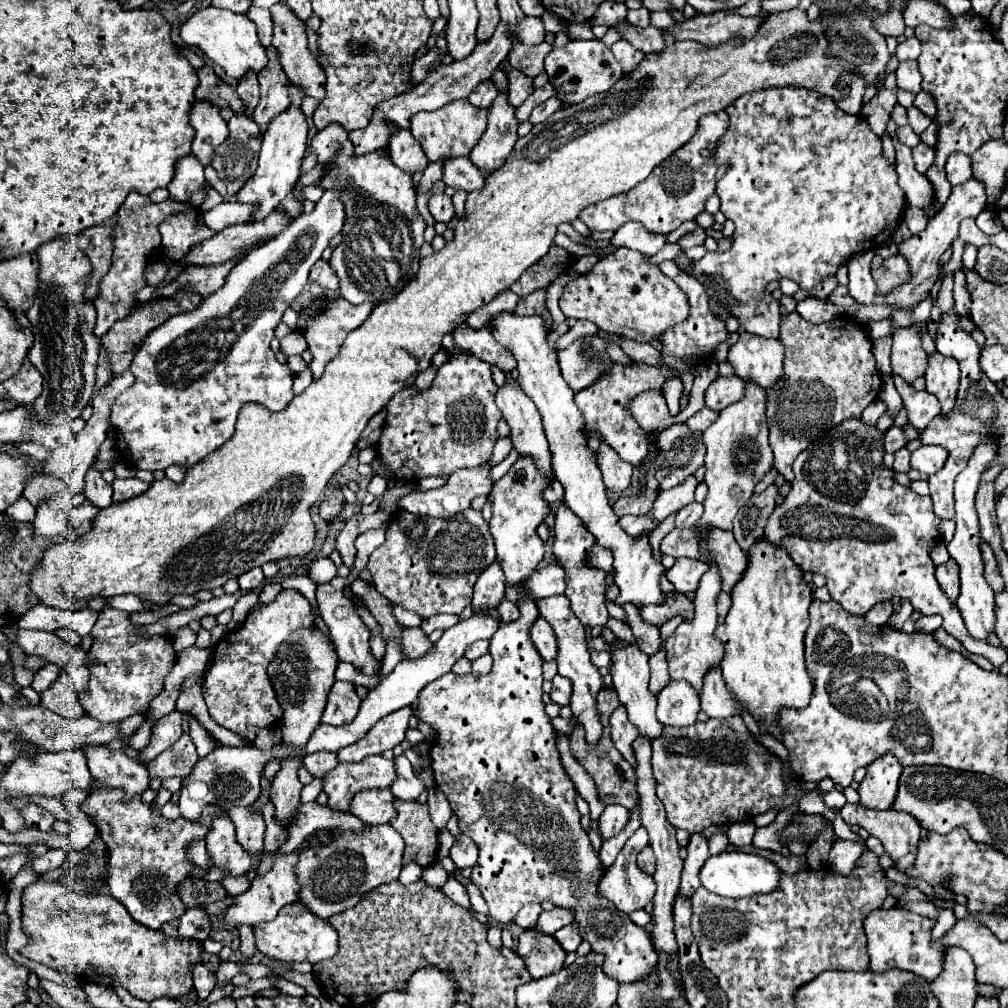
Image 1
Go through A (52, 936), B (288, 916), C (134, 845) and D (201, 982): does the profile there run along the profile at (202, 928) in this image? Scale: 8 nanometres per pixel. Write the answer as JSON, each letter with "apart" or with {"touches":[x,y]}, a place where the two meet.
{"A":{"touches":[177,938]},"B":"apart","C":{"touches":[173,919]},"D":"apart"}

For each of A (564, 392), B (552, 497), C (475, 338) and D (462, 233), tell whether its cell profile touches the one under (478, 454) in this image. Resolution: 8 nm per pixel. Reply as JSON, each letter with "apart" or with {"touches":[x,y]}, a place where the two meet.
{"A":"apart","B":"apart","C":{"touches":[477,356]},"D":{"touches":[397,392]}}

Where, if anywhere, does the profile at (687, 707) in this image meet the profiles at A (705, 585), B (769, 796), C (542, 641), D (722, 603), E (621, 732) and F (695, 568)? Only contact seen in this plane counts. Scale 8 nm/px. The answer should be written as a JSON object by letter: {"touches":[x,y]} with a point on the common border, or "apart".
{"A":{"touches":[687,682]},"B":{"touches":[680,726]},"C":"apart","D":"apart","E":"apart","F":"apart"}

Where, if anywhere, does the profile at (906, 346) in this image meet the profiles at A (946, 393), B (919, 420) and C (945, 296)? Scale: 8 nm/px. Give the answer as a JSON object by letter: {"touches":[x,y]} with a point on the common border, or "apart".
{"A":{"touches":[926,364]},"B":{"touches":[903,379]},"C":"apart"}

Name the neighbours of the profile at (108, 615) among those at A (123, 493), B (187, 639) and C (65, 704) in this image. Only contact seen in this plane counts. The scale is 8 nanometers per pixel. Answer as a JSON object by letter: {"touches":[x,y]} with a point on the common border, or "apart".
{"A":"apart","B":{"touches":[173,646]},"C":{"touches":[80,704]}}

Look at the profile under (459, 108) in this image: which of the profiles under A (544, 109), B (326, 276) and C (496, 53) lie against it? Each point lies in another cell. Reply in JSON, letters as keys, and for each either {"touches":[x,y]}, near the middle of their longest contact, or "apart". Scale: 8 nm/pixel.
{"A":"apart","B":"apart","C":{"touches":[433,110]}}

